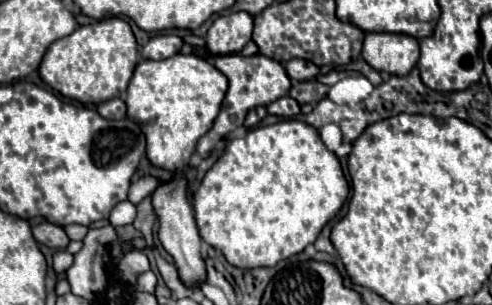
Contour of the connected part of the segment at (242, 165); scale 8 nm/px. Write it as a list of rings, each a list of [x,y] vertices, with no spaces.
[[[283,120],[283,122],[277,122],[273,126],[259,126],[259,128],[253,128],[249,130],[243,138],[233,138],[227,146],[227,150],[223,152],[223,156],[217,158],[217,162],[207,170],[207,174],[203,176],[197,192],[193,194],[193,212],[195,212],[195,218],[197,218],[197,226],[199,226],[199,232],[201,232],[201,238],[211,244],[215,250],[219,250],[227,262],[231,266],[237,266],[237,268],[259,268],[259,266],[275,266],[277,262],[293,256],[293,254],[299,254],[303,252],[303,248],[307,244],[313,244],[315,238],[319,236],[321,228],[333,218],[337,216],[337,212],[341,210],[341,206],[345,204],[347,200],[347,194],[349,194],[349,186],[347,186],[347,180],[343,176],[343,170],[341,170],[341,164],[337,160],[337,156],[333,152],[329,152],[325,148],[325,144],[321,142],[317,130],[301,120]]]

